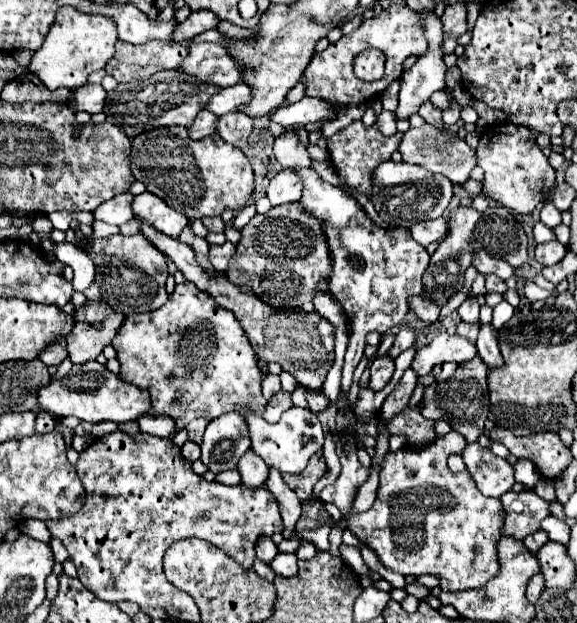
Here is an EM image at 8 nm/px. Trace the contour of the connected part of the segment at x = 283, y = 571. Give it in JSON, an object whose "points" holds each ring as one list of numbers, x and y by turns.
{"points":[[278,553,274,561,270,563,274,573,284,575,284,577,294,577,298,573,298,559,292,553]]}

